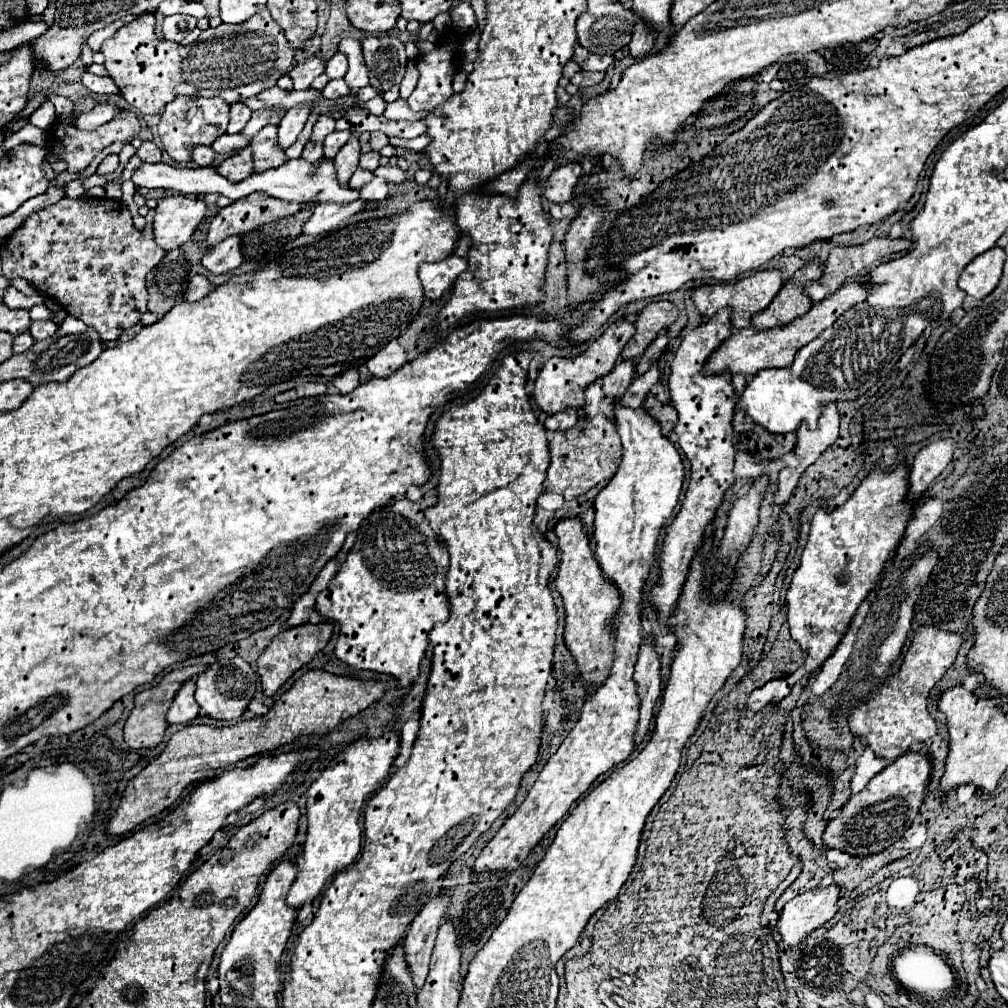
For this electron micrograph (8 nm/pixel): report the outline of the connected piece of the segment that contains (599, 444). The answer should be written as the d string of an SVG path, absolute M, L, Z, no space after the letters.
M597 415L593 419L579 417L571 429L555 431L549 449L551 449L551 465L547 469L547 491L563 495L567 501L589 491L601 479L611 479L617 467L615 461L621 455L621 447L617 445L615 423L605 415Z

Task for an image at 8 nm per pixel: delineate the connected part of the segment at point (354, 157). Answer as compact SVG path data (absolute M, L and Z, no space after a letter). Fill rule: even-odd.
M353 135L353 141L349 141L333 159L335 163L335 175L341 187L347 185L347 181L351 179L351 175L357 169L357 161L359 161L359 135Z

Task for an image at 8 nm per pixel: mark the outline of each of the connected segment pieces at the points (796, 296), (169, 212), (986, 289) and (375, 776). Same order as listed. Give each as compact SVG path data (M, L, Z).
M811 263L801 267L777 293L777 297L771 301L771 305L757 315L751 317L753 329L773 329L783 327L789 321L795 321L805 311L811 309L809 297L805 297L805 285L809 281L819 279L823 273L823 267L819 263Z
M171 195L161 199L155 207L153 219L157 245L165 251L181 247L185 241L189 241L199 221L205 217L205 209L205 203L197 197Z
M993 247L985 251L983 255L975 257L961 273L959 287L975 299L987 297L987 293L991 293L993 287L997 287L1003 261L1005 261L1005 251L1001 247Z
M387 731L379 739L361 739L359 743L347 747L307 789L309 829L299 861L299 873L287 895L289 907L301 909L307 901L317 899L327 879L337 871L349 867L357 859L361 849L361 807L365 805L369 795L377 791L385 781L393 759L397 757L397 749L399 737L395 731Z

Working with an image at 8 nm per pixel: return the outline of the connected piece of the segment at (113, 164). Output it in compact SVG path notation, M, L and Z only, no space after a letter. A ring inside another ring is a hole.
M107 155L101 165L97 167L97 175L109 175L119 167L119 157L117 155Z

